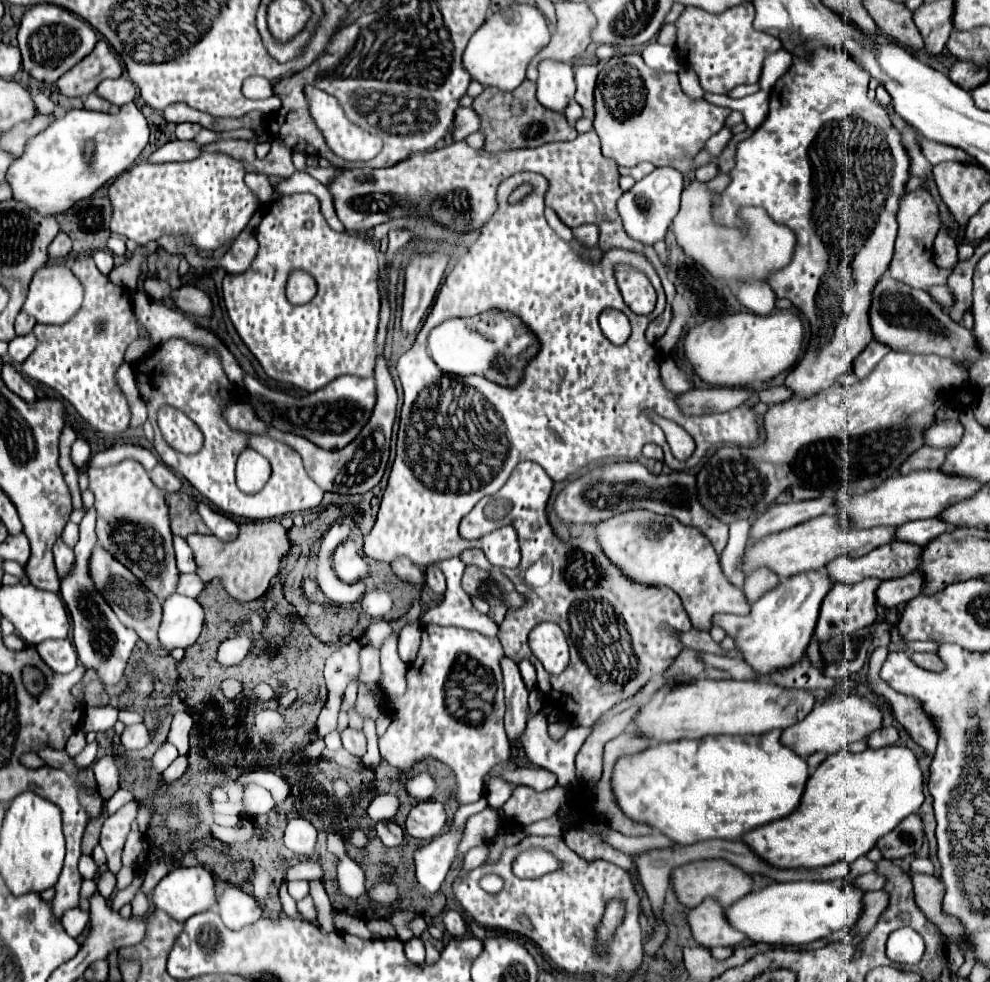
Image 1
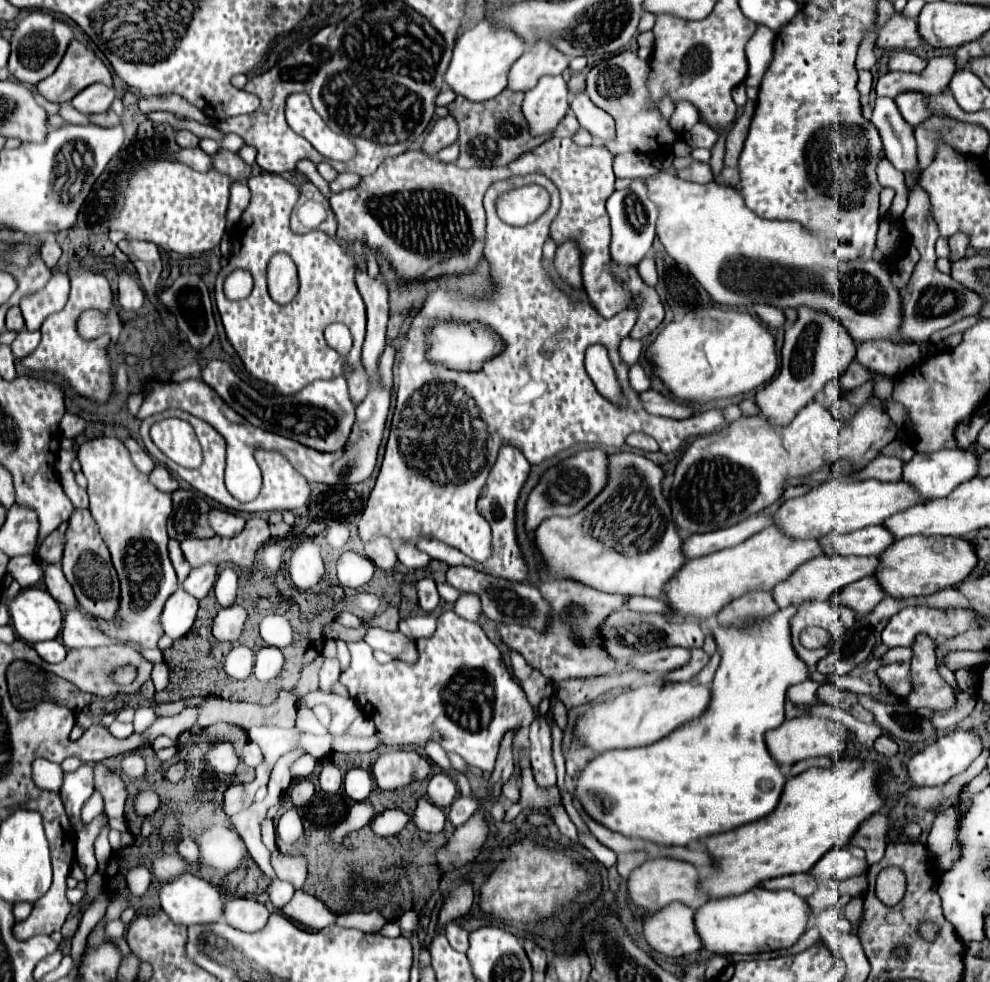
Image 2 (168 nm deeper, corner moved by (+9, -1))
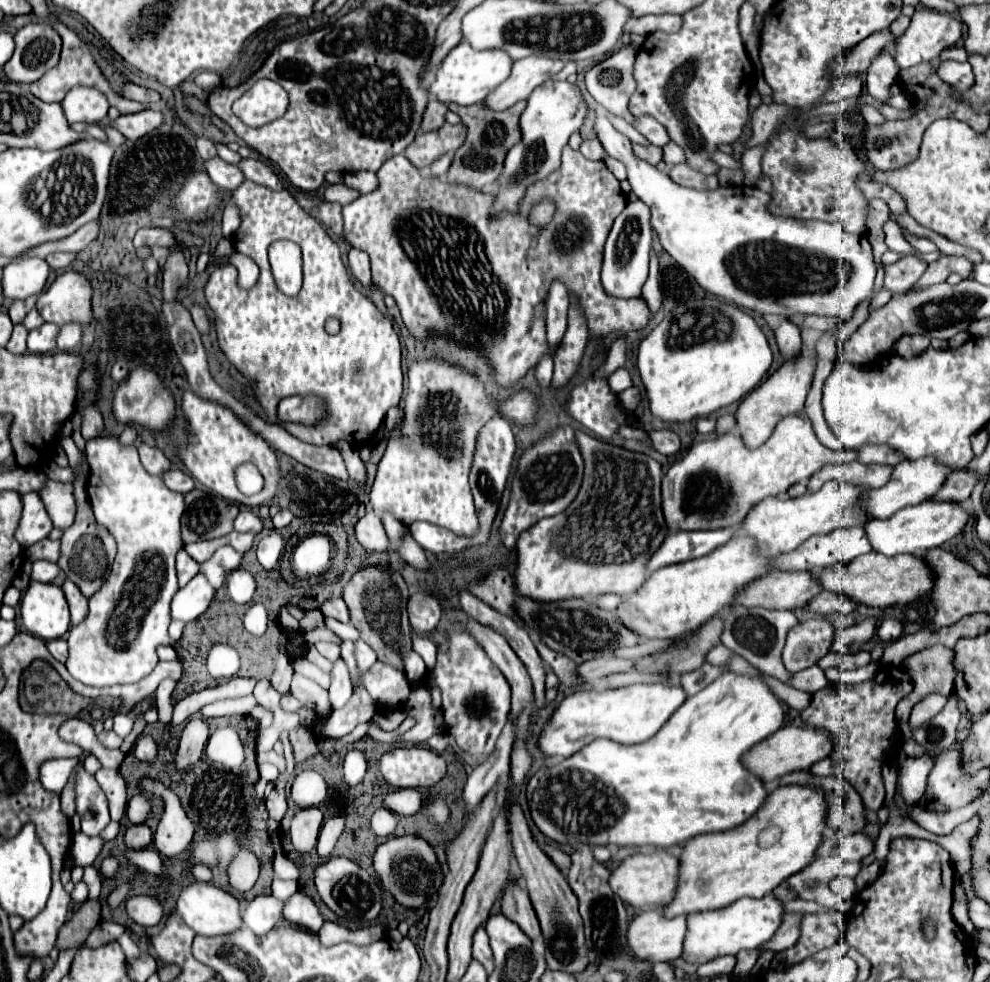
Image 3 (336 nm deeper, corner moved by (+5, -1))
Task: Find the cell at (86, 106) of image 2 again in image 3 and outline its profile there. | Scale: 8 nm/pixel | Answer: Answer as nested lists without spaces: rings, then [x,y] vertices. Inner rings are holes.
[[[81,86],[69,90],[61,106],[69,124],[99,122],[107,118],[107,110],[109,110],[109,102],[103,92],[95,88],[81,88]]]

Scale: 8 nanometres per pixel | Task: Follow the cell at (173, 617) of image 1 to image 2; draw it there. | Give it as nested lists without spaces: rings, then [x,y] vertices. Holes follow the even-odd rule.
[[[179,588],[175,594],[169,596],[161,612],[161,624],[165,634],[173,640],[183,638],[191,630],[195,616],[197,616],[197,598]]]

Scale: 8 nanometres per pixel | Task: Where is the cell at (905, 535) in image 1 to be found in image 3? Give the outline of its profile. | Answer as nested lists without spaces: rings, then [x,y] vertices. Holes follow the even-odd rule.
[[[851,526],[851,528],[837,528],[829,534],[823,536],[813,536],[807,542],[803,542],[797,550],[787,552],[787,554],[779,554],[775,558],[771,558],[771,568],[773,570],[819,570],[825,566],[833,566],[833,564],[849,564],[851,560],[855,560],[861,554],[871,552],[869,540],[865,538],[865,530],[863,526]]]

